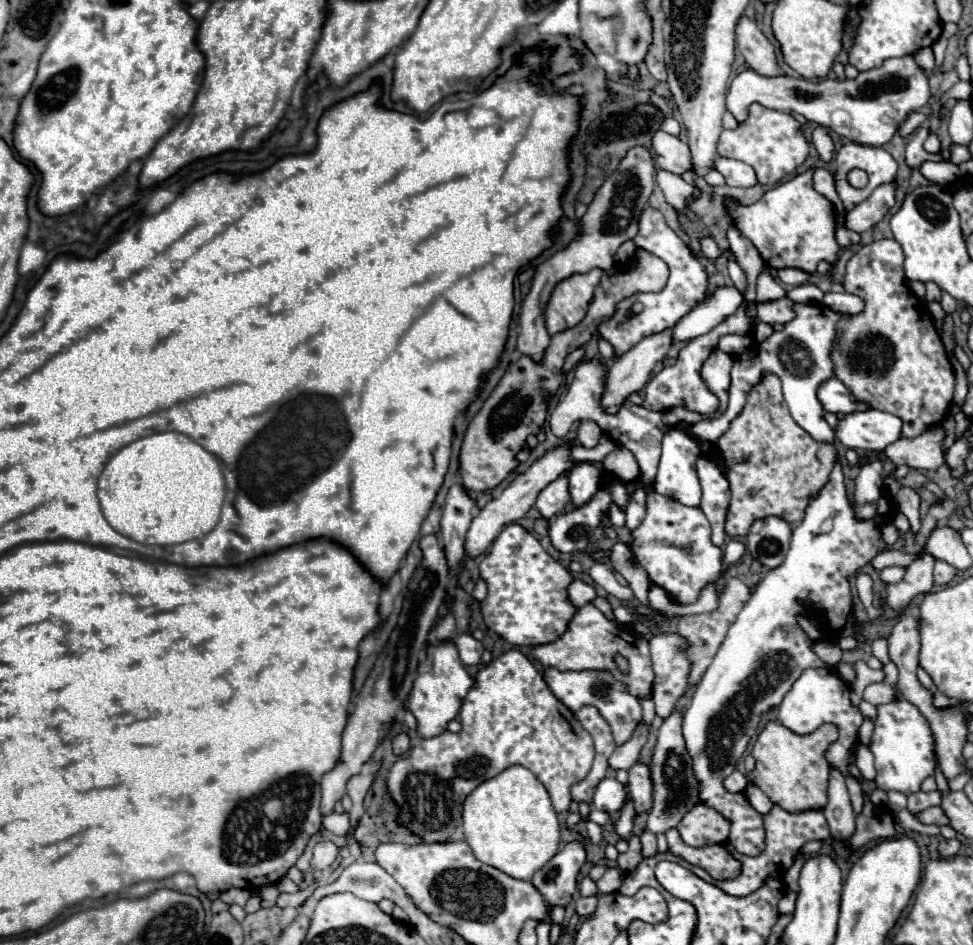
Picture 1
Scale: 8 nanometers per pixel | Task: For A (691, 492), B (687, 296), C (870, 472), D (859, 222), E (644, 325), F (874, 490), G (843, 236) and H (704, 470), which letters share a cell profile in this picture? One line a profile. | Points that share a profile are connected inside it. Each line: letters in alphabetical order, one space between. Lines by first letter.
A
B E
C F
D
G
H

